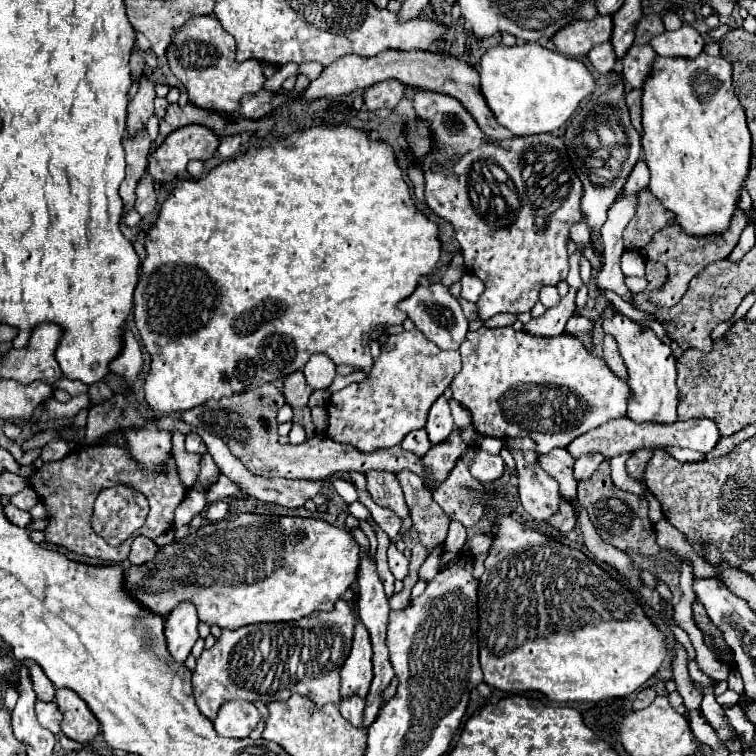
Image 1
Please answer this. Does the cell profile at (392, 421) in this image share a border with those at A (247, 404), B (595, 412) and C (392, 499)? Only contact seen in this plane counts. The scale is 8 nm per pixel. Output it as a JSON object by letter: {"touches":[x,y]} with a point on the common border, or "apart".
{"A":{"touches":[356,447]},"B":{"touches":[460,367]},"C":"apart"}

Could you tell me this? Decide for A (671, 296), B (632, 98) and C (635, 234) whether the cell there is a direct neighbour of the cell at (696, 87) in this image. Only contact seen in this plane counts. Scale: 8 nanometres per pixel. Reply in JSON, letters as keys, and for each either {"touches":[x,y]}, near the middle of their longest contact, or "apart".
{"A":{"touches":[709,235]},"B":{"touches":[641,110]},"C":{"touches":[662,204]}}

